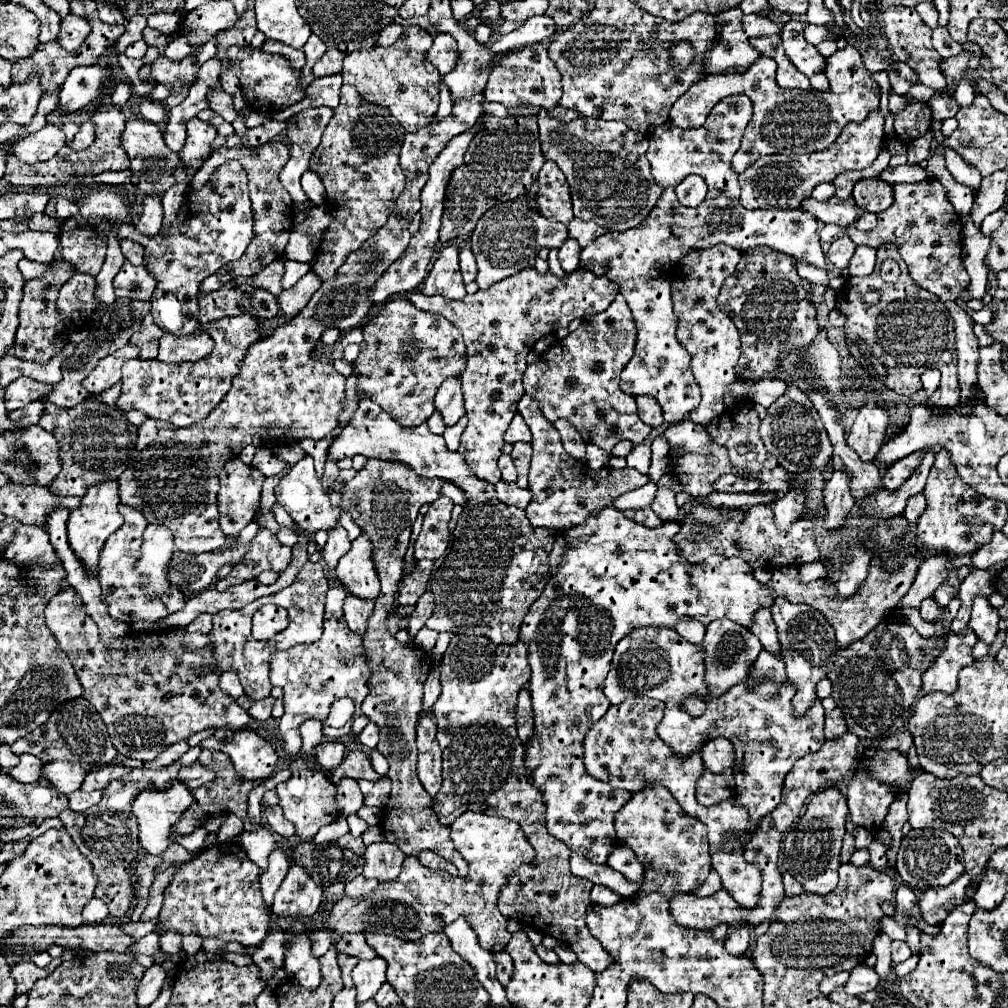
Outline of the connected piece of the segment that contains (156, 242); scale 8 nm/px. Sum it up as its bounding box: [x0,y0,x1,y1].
[117,161,253,335]

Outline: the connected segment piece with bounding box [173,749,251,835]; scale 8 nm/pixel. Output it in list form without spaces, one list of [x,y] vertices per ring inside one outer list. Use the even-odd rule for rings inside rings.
[[[203,749],[201,755],[199,755],[199,763],[205,763],[205,767],[213,767],[213,771],[217,771],[217,779],[209,781],[205,787],[199,787],[197,791],[193,791],[193,803],[189,809],[185,809],[185,813],[181,815],[181,819],[173,825],[173,831],[175,833],[191,833],[193,829],[205,825],[205,821],[217,813],[233,813],[237,815],[239,819],[245,819],[247,817],[247,797],[249,797],[249,791],[251,789],[235,789],[235,781],[239,781],[239,775],[235,773],[233,769],[233,763],[231,759],[221,753],[221,751],[209,751],[209,749]]]

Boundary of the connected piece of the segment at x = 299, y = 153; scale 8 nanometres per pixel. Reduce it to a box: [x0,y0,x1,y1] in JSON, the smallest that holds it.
[281,107,333,205]

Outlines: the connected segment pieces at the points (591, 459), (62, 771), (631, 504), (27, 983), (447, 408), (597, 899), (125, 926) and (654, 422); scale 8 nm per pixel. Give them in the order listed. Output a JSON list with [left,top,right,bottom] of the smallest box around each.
[[585,445,609,469],[41,761,83,795],[613,481,657,511],[11,957,61,995],[435,377,465,425],[591,885,623,907],[119,919,155,941],[635,395,663,427]]

